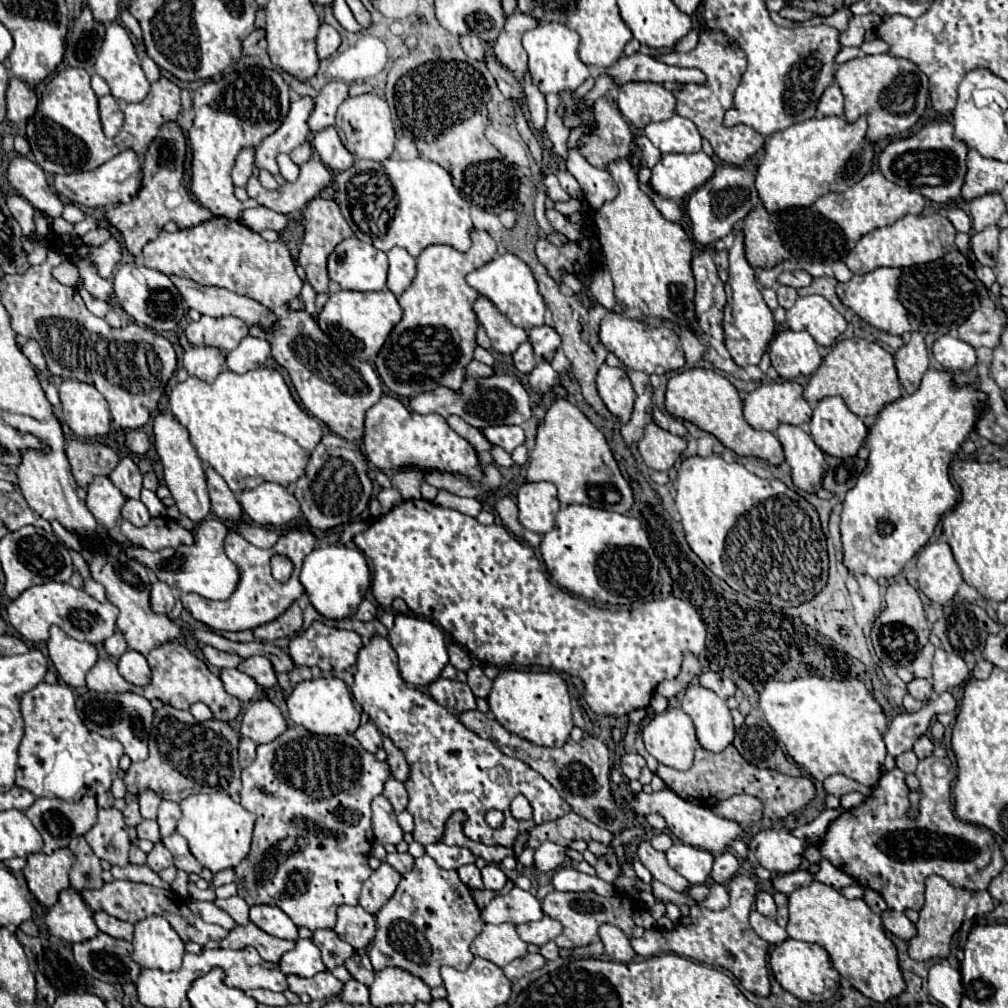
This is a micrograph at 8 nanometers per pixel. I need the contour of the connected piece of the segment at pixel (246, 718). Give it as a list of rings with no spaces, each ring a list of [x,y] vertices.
[[[259,699],[249,705],[241,719],[241,737],[253,739],[257,745],[277,739],[287,729],[287,723],[277,705],[269,699]]]

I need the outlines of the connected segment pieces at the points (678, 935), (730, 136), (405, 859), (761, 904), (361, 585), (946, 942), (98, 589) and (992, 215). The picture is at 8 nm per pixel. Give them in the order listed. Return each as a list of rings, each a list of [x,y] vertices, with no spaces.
[[[735,875],[729,883],[731,905],[723,911],[711,911],[703,905],[693,905],[689,915],[677,921],[677,927],[671,931],[665,927],[651,927],[639,939],[631,939],[631,947],[641,957],[653,957],[661,953],[675,953],[681,957],[689,957],[711,967],[721,967],[731,971],[741,985],[753,995],[767,997],[769,995],[769,973],[767,973],[767,941],[761,939],[753,927],[749,925],[749,911],[755,905],[755,883],[745,875]]]
[[[707,27],[707,29],[701,31],[699,43],[693,51],[657,55],[655,59],[659,59],[661,63],[667,63],[667,65],[675,65],[675,67],[695,67],[695,69],[701,69],[707,75],[707,83],[701,83],[701,85],[685,83],[681,89],[673,91],[675,97],[677,97],[675,113],[691,119],[697,125],[701,137],[711,143],[715,155],[723,163],[737,165],[737,167],[749,165],[753,155],[757,155],[757,151],[763,149],[765,137],[759,137],[757,131],[753,131],[751,127],[743,127],[743,125],[733,127],[733,129],[723,127],[723,115],[731,107],[733,91],[737,89],[741,75],[747,67],[747,57],[743,55],[743,49],[739,47],[739,43],[735,43],[735,39],[731,39],[729,35],[723,35],[723,31]]]
[[[389,853],[389,855],[385,857],[385,863],[389,863],[395,871],[399,871],[399,873],[403,875],[403,873],[411,871],[411,867],[413,867],[413,857],[411,857],[409,853]]]
[[[761,891],[757,895],[757,911],[765,917],[775,917],[777,915],[777,907],[775,907],[775,901],[773,901],[773,895],[769,891]]]
[[[327,545],[313,549],[305,557],[301,569],[301,583],[305,587],[309,601],[323,617],[345,619],[351,617],[355,613],[355,607],[359,607],[359,603],[363,601],[371,583],[371,573],[359,549],[349,549],[343,545]]]
[[[929,875],[925,881],[925,905],[919,911],[917,937],[909,941],[909,957],[915,961],[929,961],[933,957],[949,957],[951,939],[961,927],[961,922],[972,920],[976,916],[991,913],[995,909],[993,897],[989,891],[965,891],[951,887],[943,877]]]
[[[87,579],[87,581],[85,581],[85,591],[87,591],[91,597],[95,597],[97,601],[101,601],[101,603],[105,603],[105,601],[107,601],[105,587],[103,587],[103,585],[99,585],[99,583],[97,583],[97,581],[93,581],[93,579]]]
[[[987,193],[969,201],[969,213],[973,219],[973,229],[983,231],[989,225],[997,225],[997,221],[1005,213],[1005,203],[999,193]]]

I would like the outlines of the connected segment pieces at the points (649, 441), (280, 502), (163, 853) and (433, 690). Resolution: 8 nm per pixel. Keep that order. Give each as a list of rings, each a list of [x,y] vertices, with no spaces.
[[[649,423],[645,427],[645,437],[639,441],[637,447],[647,467],[655,471],[669,471],[685,451],[687,441],[661,429],[655,423]]]
[[[261,483],[255,489],[245,489],[239,493],[239,503],[243,511],[257,525],[281,527],[299,515],[299,503],[289,493],[287,487],[277,483]]]
[[[155,843],[153,851],[147,855],[147,865],[149,865],[155,873],[159,873],[159,871],[163,871],[165,867],[169,867],[171,863],[173,863],[171,853],[169,853],[161,843]]]
[[[439,677],[439,679],[433,681],[427,689],[429,689],[431,697],[433,697],[439,705],[447,707],[447,709],[453,711],[453,713],[465,713],[465,711],[477,709],[477,705],[475,705],[475,695],[473,695],[473,691],[469,689],[467,683]]]

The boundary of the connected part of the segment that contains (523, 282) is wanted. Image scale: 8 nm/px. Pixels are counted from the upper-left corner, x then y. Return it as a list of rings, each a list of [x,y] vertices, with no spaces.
[[[511,253],[497,255],[491,263],[469,273],[467,283],[475,291],[479,291],[483,297],[487,297],[497,307],[497,311],[503,313],[517,327],[523,327],[525,331],[529,331],[531,327],[543,325],[543,315],[545,315],[543,297],[537,289],[537,283],[533,279],[531,269],[525,263],[521,263],[521,259],[517,259],[515,255],[511,255]]]

